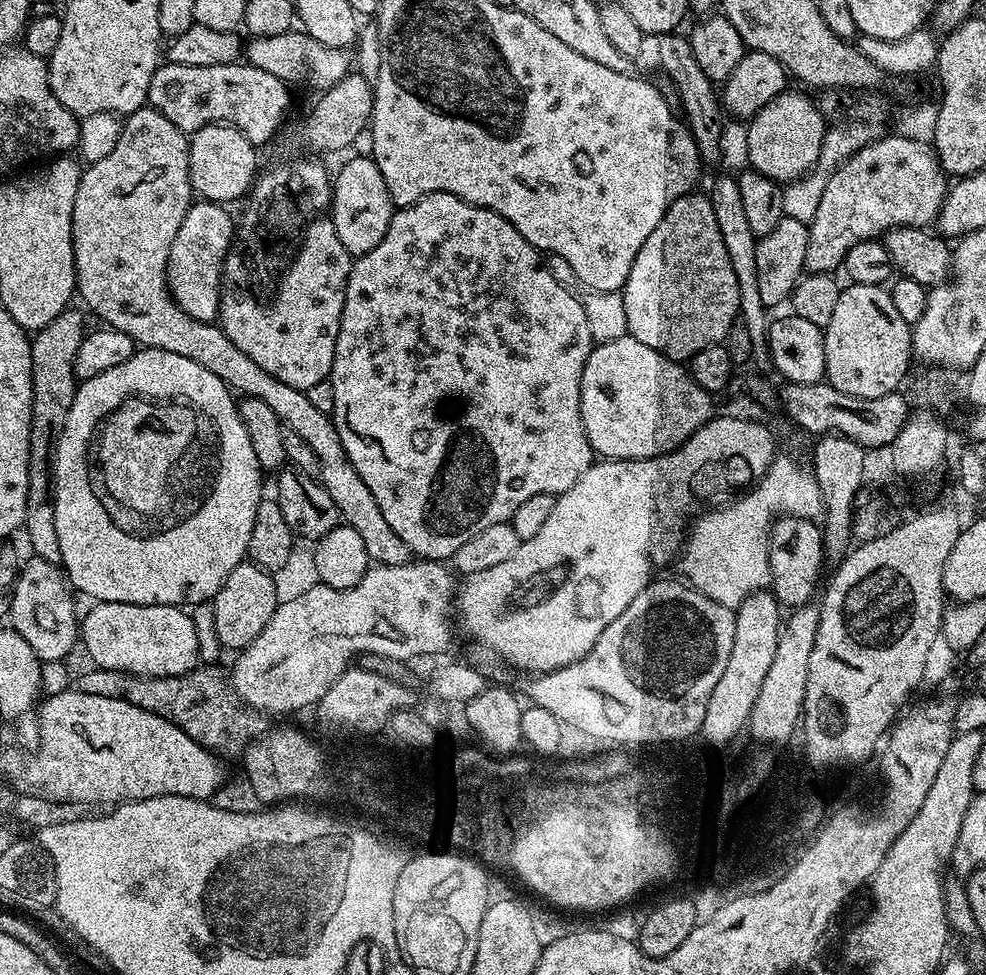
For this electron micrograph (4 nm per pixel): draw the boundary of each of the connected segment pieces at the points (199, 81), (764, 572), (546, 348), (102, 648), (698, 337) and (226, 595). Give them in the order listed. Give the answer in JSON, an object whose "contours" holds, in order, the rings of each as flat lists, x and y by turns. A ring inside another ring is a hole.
{"contours":[[[164,62,157,67,154,78,150,78,147,103,166,114,166,118,170,118,170,122,174,122,174,126,178,126,178,130,183,132,191,134,208,124,229,124,246,134,250,143,263,146,283,126,284,119,288,116,288,107,292,104,288,87,285,81,274,78,274,74,266,74,266,70,258,70,247,62,214,66,182,66]],[[784,454,772,459,766,474,741,496,744,496,741,500,733,499,695,517,678,557,678,565,684,571,683,579,691,587,733,610,739,608,750,594,769,587,772,575,768,561,768,534,778,517,787,514,819,521,824,510,820,483,807,467,799,468]],[[435,192,429,196,423,196,413,204,407,204,404,208,396,208,390,218,386,238,382,238,382,242,378,242,378,246,374,246,374,250,355,257,352,261,350,278,346,282,346,302,342,306,338,342,334,346,334,366,330,377,334,386,334,410,330,415,336,421,338,438,342,438,342,446,346,450,354,470,358,470,358,478,362,478,362,482,366,482,367,488,370,489,370,494,374,494,374,502,378,502,378,510,382,510,382,518,386,518,386,522,390,522,390,530,394,530,394,534,398,534,398,538,402,538,409,553,415,554,417,557,433,562,447,561,458,550,458,546,470,542,470,538,474,538,474,534,480,533,481,530,486,530,486,526,509,523,514,510,518,510,518,506,522,506,522,502,526,502,526,498,534,498,534,494,556,496,570,490,570,486,574,486,574,482,578,482,578,478,582,478,582,474,586,474,586,470,591,468,594,463,594,453,586,438,586,430,582,426,582,414,580,413,582,370,586,366,586,358,590,358,594,347,590,326,586,326,584,301,579,295,571,296,573,293,561,286,558,278,554,278,554,274,550,274,548,265,542,256,540,260,540,256,541,253,538,249,518,230,514,230,514,226,510,226,510,222,506,222,506,218,502,218,488,208,480,208,476,204,466,202,454,194]],[[96,602,91,605,93,608,82,616,82,648,88,651,91,663,98,668,106,670,118,670,119,672,129,672,135,676,181,676,186,674,191,668,197,667,200,655,198,654,198,636,194,634,194,622,191,615,183,607,175,604,127,604,126,602]],[[696,195,678,198,668,207,666,214,662,214,662,222,658,222,650,238,642,242,642,250,638,250,638,258,634,258,634,266,630,266,630,278,626,278,622,289,627,335,677,362,691,360,698,350,706,350,706,346,724,344,740,311,738,281,718,230,714,207,707,195]],[[241,562,234,566,234,570,230,570,226,582,211,601,214,630,225,649,243,650,247,644,254,642,254,638,258,638,258,634,262,634,278,603,276,584,272,580,275,580,273,573,251,562]]]}

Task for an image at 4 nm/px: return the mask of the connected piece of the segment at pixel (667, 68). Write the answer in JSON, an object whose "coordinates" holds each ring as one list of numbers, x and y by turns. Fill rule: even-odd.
{"coordinates":[[679,31,667,32,655,37,656,60,660,63,670,83,676,87,680,100,684,103,683,119,688,125,689,132,696,140,696,149,700,151,701,161,716,160,720,156,720,135,724,128,720,125,720,112,722,116,722,104,718,99,718,92,714,89,714,81,703,73,698,66,698,58,694,58,691,39,687,35,680,36]]}

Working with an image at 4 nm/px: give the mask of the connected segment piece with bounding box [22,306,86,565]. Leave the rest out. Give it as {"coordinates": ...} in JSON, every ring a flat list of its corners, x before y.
{"coordinates":[[79,307,64,309,54,322,40,329,32,341,32,421,30,422,30,450,28,451,28,489,26,514,22,525,23,535,28,535,31,551,46,562,62,565,62,546,58,546,58,526,54,526,56,490,54,487,54,457,70,406,74,406,78,381,72,363,86,335,85,313]]}

